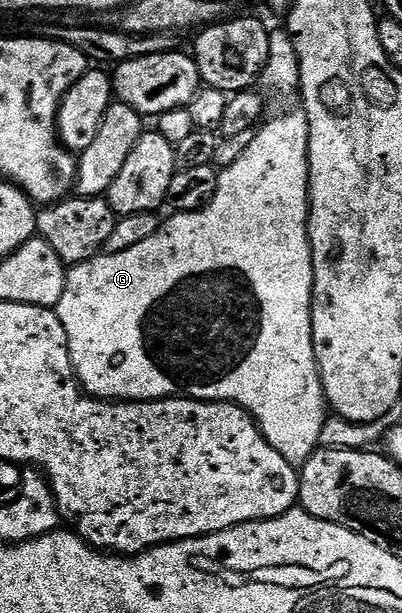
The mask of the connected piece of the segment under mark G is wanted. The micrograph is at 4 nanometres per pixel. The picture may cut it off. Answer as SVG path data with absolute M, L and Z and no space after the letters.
M302 110L287 112L276 120L269 120L258 129L256 137L241 158L220 171L217 194L213 202L196 212L176 212L168 215L168 220L166 217L160 223L153 238L133 246L133 250L125 250L125 254L100 254L91 260L70 265L67 268L65 294L61 294L61 302L53 311L67 335L67 349L71 355L71 364L75 367L75 378L86 395L116 402L186 398L238 404L251 415L269 446L273 446L273 450L277 450L277 454L281 454L285 462L302 466L320 447L321 426L325 419L323 383L319 377L319 364L315 361L311 333L311 295L315 275L311 238L307 235L311 183L311 171L307 165L309 126L307 113Z

